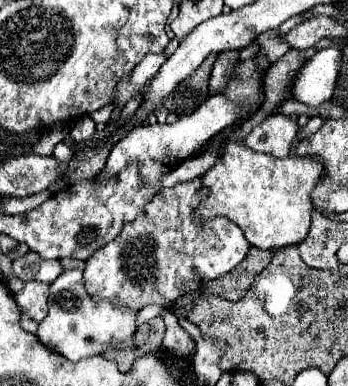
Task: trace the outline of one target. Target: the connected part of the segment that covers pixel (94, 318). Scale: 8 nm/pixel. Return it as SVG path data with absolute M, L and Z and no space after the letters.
M69 269L61 273L49 287L49 315L39 323L37 337L47 349L53 349L71 361L79 361L89 355L99 355L109 347L121 349L133 339L135 329L133 311L123 311L109 301L95 303L83 287L83 271Z

